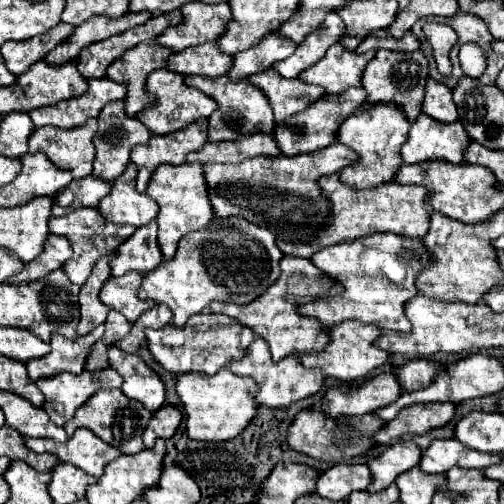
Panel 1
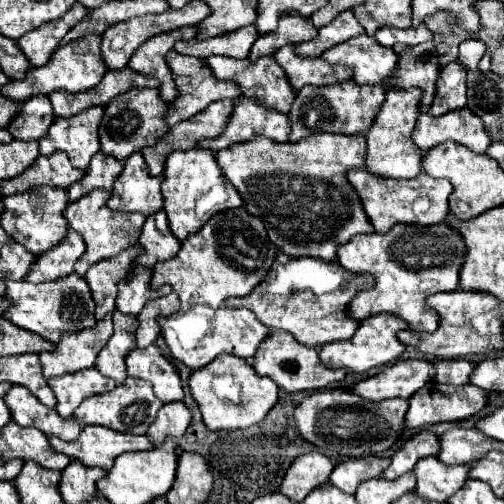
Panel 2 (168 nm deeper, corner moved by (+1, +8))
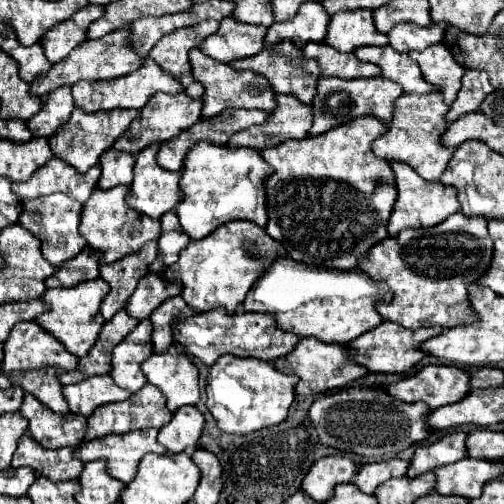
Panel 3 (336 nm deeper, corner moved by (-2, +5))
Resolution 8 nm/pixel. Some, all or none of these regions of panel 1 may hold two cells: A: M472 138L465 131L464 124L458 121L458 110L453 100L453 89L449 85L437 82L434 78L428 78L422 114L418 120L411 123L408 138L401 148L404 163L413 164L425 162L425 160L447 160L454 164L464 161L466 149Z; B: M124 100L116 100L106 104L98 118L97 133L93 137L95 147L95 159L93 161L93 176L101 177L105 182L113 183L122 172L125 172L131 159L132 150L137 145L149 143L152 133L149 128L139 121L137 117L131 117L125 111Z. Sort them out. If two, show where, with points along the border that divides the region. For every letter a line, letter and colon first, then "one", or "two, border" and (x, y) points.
A: two, border (422, 113), (442, 122), (457, 121)
B: one

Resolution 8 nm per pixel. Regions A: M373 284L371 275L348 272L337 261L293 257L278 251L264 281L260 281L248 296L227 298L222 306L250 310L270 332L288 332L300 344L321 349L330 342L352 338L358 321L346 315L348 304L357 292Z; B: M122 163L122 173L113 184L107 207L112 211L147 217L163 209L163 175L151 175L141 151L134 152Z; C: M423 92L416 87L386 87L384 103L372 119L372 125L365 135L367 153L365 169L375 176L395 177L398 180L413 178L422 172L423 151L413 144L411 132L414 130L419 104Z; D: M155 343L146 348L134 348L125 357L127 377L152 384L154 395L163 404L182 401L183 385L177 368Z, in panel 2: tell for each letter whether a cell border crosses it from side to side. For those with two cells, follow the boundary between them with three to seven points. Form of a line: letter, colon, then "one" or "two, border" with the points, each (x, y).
A: one
B: one
C: one
D: one

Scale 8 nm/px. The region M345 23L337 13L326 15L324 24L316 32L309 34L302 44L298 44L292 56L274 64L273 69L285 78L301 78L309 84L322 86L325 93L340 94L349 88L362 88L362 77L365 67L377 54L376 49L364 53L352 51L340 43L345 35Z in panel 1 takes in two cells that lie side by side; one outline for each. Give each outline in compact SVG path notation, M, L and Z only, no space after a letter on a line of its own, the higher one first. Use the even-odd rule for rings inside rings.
M337 13L326 15L324 24L298 44L292 56L274 64L273 69L285 78L299 77L301 72L321 60L329 47L340 43L345 35L345 23Z
M337 43L317 63L299 74L309 84L322 86L325 93L340 94L349 88L362 88L365 67L377 54L376 49L364 53L352 51Z

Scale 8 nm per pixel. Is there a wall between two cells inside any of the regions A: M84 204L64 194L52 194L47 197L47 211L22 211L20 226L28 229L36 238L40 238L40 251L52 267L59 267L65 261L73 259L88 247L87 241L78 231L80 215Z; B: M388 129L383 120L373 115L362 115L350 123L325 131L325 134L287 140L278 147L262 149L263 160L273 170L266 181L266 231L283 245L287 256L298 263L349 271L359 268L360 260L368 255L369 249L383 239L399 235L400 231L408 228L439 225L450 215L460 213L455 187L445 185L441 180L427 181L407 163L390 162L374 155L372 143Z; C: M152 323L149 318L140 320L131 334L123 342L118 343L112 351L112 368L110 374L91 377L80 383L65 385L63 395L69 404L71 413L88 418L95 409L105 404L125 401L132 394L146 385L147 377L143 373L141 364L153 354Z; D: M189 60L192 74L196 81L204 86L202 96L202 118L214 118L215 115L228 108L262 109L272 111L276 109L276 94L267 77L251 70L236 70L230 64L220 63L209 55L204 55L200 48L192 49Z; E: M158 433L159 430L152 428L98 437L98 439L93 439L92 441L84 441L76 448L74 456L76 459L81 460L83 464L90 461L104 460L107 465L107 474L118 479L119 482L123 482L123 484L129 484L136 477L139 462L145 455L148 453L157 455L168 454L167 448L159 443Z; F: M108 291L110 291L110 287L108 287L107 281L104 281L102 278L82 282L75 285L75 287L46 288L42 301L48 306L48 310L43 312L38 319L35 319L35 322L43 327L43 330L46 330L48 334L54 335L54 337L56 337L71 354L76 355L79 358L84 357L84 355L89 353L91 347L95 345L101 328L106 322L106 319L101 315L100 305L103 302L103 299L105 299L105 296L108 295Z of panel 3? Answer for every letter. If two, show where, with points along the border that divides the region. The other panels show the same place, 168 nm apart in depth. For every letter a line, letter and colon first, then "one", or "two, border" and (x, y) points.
A: one
B: two, border (390, 162), (396, 190), (396, 199), (386, 227), (390, 235)
C: two, border (110, 374), (117, 384), (131, 394)
D: one
E: one
F: one

